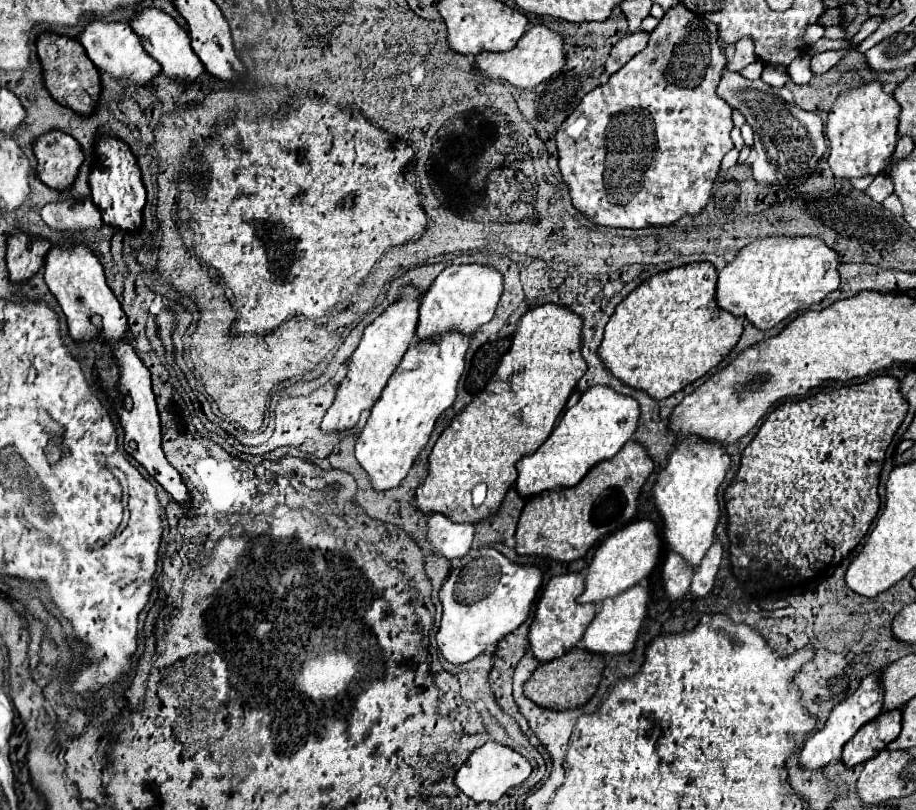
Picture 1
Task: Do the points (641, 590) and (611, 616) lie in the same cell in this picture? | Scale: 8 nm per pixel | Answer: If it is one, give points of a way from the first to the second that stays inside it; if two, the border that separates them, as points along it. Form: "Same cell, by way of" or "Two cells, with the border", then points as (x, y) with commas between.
Same cell, by way of (625, 601)

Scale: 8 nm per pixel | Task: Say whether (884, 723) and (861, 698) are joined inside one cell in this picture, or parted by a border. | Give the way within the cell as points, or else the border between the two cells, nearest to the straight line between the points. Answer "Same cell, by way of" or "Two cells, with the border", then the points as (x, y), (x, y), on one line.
Two cells, with the border (841, 760), (842, 751), (846, 743), (866, 723), (873, 721), (882, 712)

